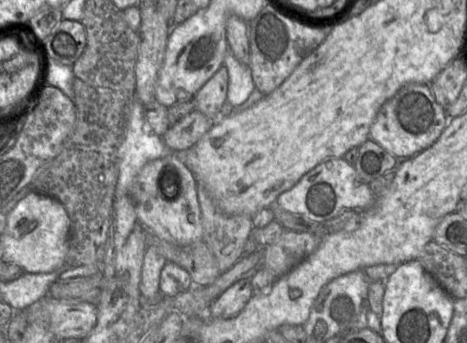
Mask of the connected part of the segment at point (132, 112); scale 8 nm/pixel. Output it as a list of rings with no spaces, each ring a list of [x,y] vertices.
[[[134,97],[128,105],[123,140],[118,149],[118,181],[115,198],[122,197],[149,162],[172,155],[161,136],[156,135],[144,115],[144,106]]]

